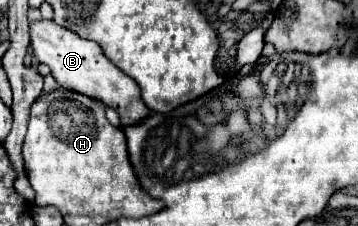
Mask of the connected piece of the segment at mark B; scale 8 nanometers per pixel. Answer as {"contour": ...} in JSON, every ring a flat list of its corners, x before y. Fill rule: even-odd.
{"contour":[[45,19,31,21,29,35,31,35,33,55,37,57,37,61,45,63,51,69,51,75,63,89,73,89,77,93,99,99,105,105,117,109,117,113,121,117,121,125,133,125,133,123,145,119,147,113,151,113,141,99,139,85,131,77,121,73,105,57,103,49,95,41,77,37,77,33,57,25,55,21,45,21]]}

